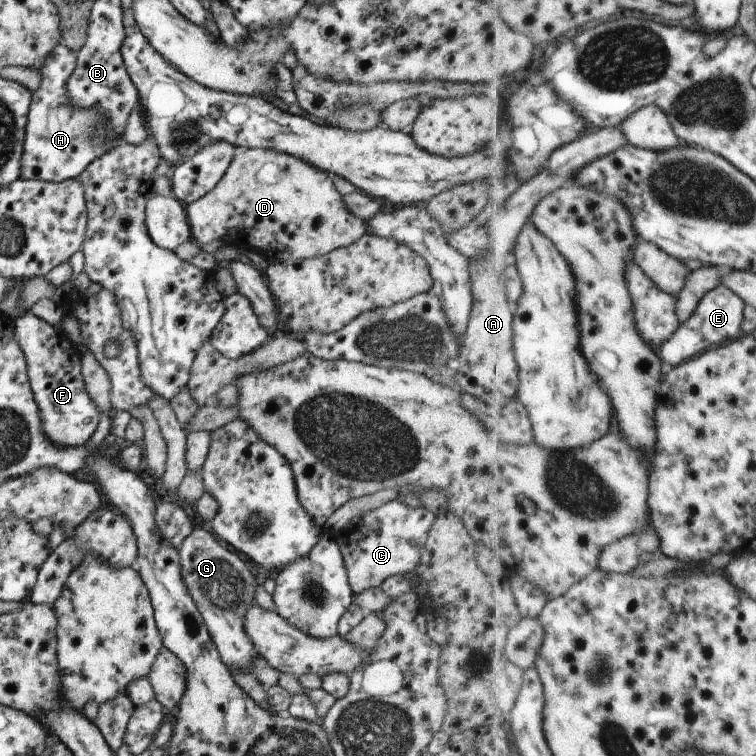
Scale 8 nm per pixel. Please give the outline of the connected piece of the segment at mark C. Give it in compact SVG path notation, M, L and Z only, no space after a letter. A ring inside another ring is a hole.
M394 499L378 510L355 515L340 529L340 536L336 541L353 592L360 594L368 588L380 587L387 578L413 572L416 567L421 566L423 546L427 542L435 515L424 507L408 508Z

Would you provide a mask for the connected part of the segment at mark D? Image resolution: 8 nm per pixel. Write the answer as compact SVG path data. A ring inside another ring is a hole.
M251 148L241 151L232 160L230 166L226 170L226 174L222 176L220 182L208 193L204 195L204 198L200 198L192 204L185 205L185 212L188 218L188 224L190 224L190 234L191 238L199 245L208 244L212 240L224 240L227 243L234 243L238 237L244 237L246 239L246 244L250 248L255 248L264 255L270 262L280 261L284 262L290 259L296 259L297 261L303 261L309 258L320 258L333 250L340 247L350 246L353 242L356 242L359 238L362 238L366 234L366 221L358 218L355 214L350 214L344 206L344 200L342 200L342 195L338 189L339 184L329 173L322 172L318 170L315 166L311 164L306 164L304 160L300 158L294 158L286 153L281 153L275 150L263 149L263 148Z

